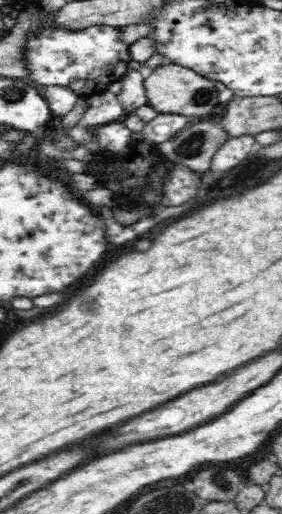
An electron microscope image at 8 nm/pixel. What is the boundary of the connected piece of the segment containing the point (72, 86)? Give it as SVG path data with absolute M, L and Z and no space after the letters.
M57 24L41 27L38 34L31 29L26 31L27 42L22 44L24 54L24 65L26 65L26 77L30 79L30 83L37 88L47 86L64 86L76 93L78 98L91 98L96 93L101 93L108 89L110 84L119 81L127 73L127 64L132 60L130 56L130 47L133 43L123 41L121 32L122 26L94 25L80 30L66 30Z

